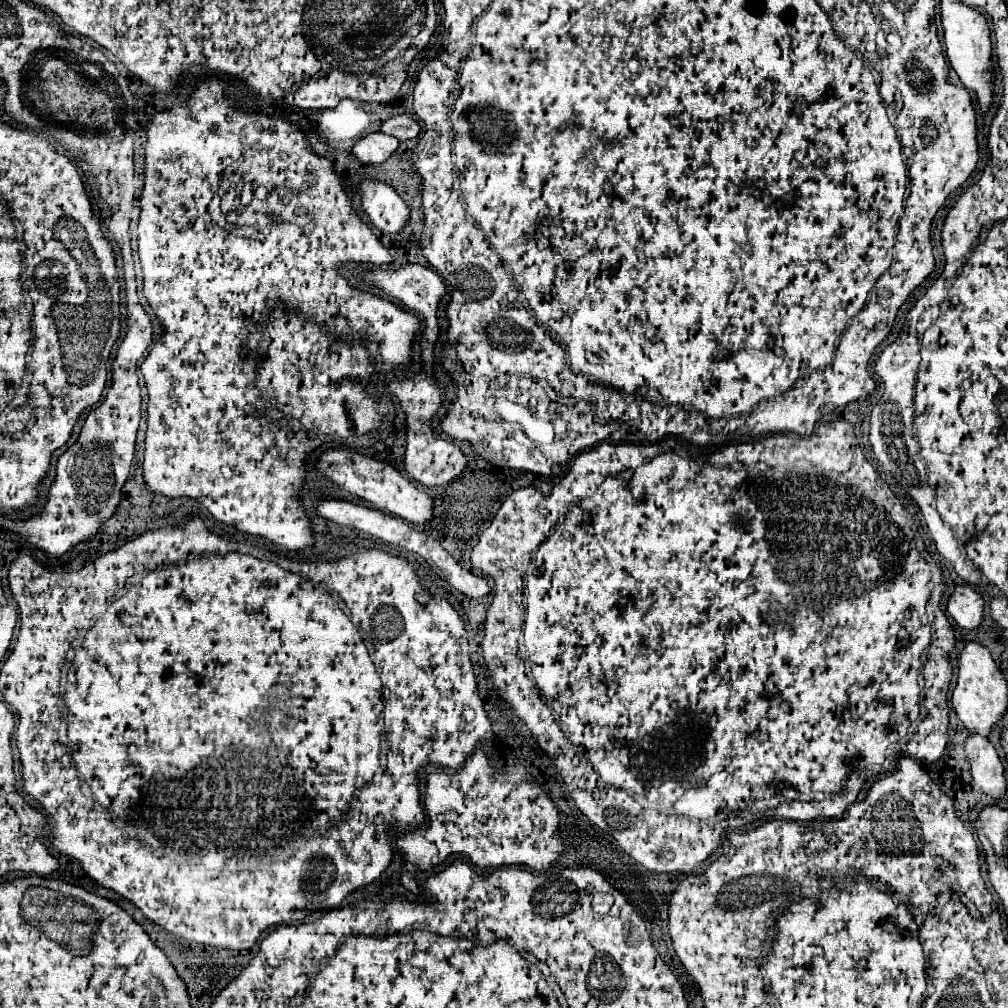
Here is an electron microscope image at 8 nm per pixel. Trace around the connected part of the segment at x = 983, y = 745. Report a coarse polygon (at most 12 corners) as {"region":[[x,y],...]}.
{"region":[[969,735],[971,775],[993,799],[1005,799],[1005,769],[989,739]]}

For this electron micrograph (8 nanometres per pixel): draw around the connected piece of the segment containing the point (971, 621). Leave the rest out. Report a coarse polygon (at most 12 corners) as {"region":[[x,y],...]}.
{"region":[[969,585],[955,587],[947,603],[961,629],[981,625],[983,597]]}

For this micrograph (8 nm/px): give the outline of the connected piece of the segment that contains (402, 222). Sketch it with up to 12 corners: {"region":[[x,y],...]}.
{"region":[[365,179],[363,209],[377,229],[401,233],[407,203],[389,185]]}

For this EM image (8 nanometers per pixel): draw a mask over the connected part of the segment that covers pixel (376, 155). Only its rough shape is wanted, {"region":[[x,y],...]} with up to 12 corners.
{"region":[[371,133],[353,147],[363,163],[383,163],[397,151],[393,135]]}

